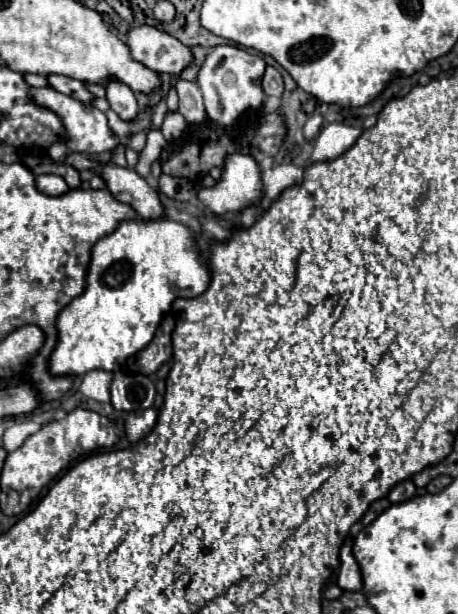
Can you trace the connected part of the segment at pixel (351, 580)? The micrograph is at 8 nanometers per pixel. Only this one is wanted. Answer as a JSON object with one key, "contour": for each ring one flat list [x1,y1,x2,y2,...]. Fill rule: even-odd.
{"contour":[[346,540,342,552,340,552,340,572,338,572,338,586,348,592,360,592,362,590,362,576,358,562,354,560,350,552,350,540]]}

